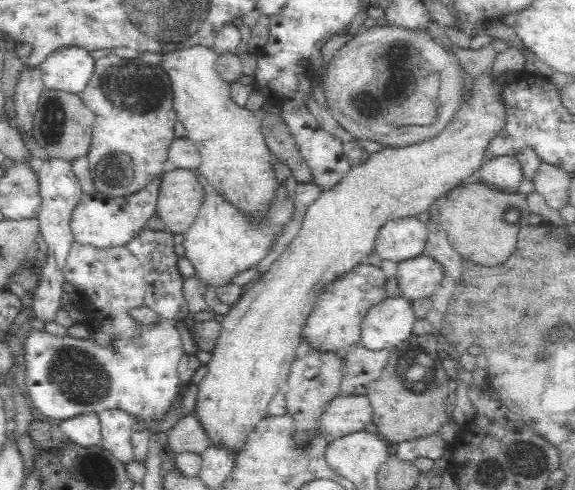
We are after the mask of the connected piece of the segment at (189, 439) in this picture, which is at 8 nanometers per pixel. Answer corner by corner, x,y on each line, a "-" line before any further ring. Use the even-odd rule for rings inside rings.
195,410
180,418
166,434
167,445
171,448
171,455
180,453
180,451
201,454
211,444
211,439
200,423
199,417
195,414

